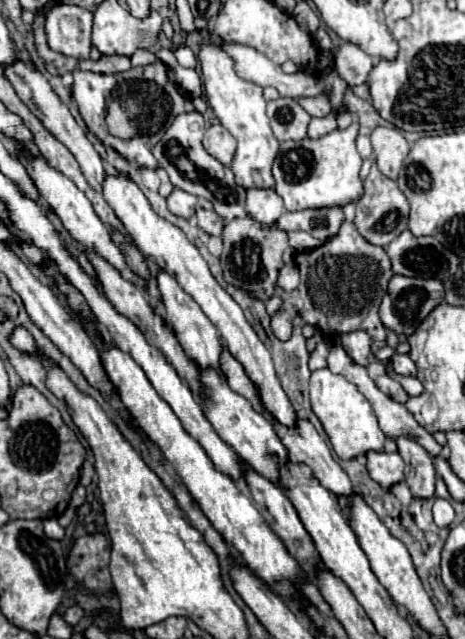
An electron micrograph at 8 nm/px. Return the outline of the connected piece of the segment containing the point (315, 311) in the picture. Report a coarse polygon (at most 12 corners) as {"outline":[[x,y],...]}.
{"outline":[[344,221],[296,253],[300,285],[276,287],[270,321],[326,335],[364,329],[386,345],[378,307],[394,273],[382,247]]}

